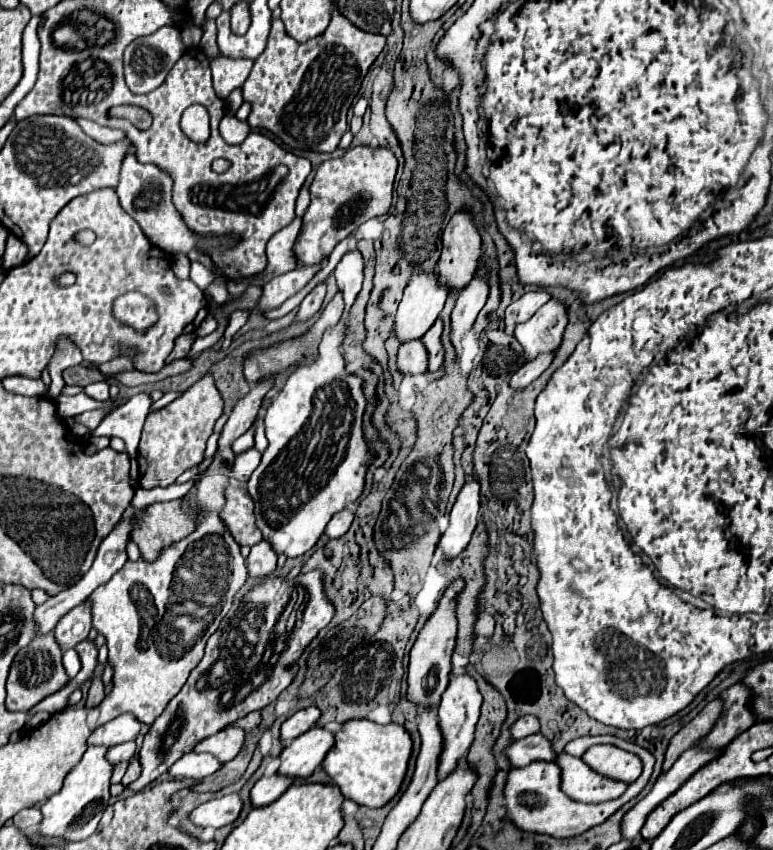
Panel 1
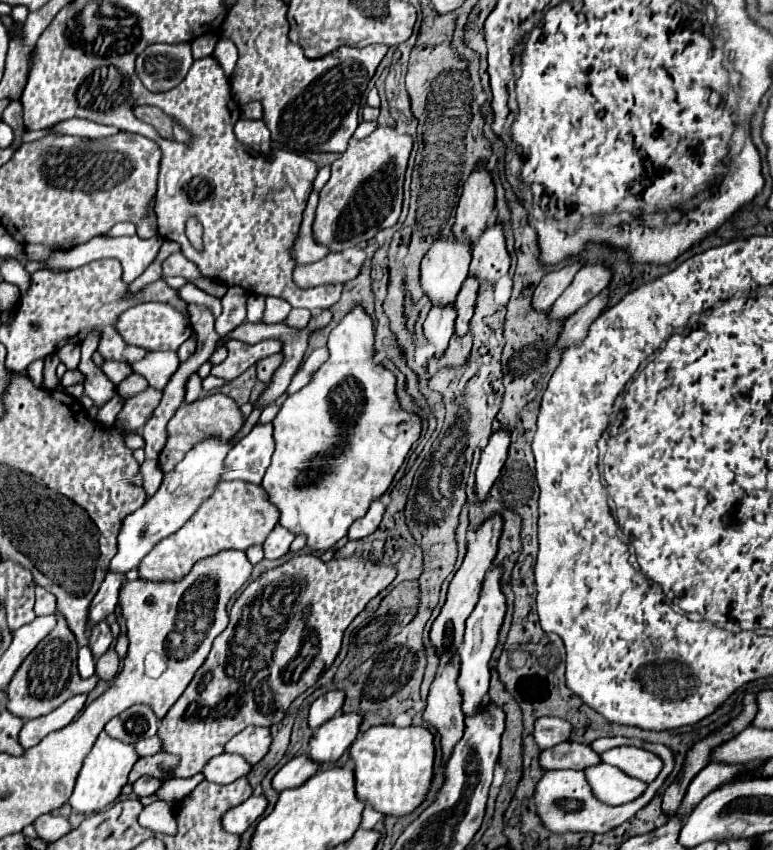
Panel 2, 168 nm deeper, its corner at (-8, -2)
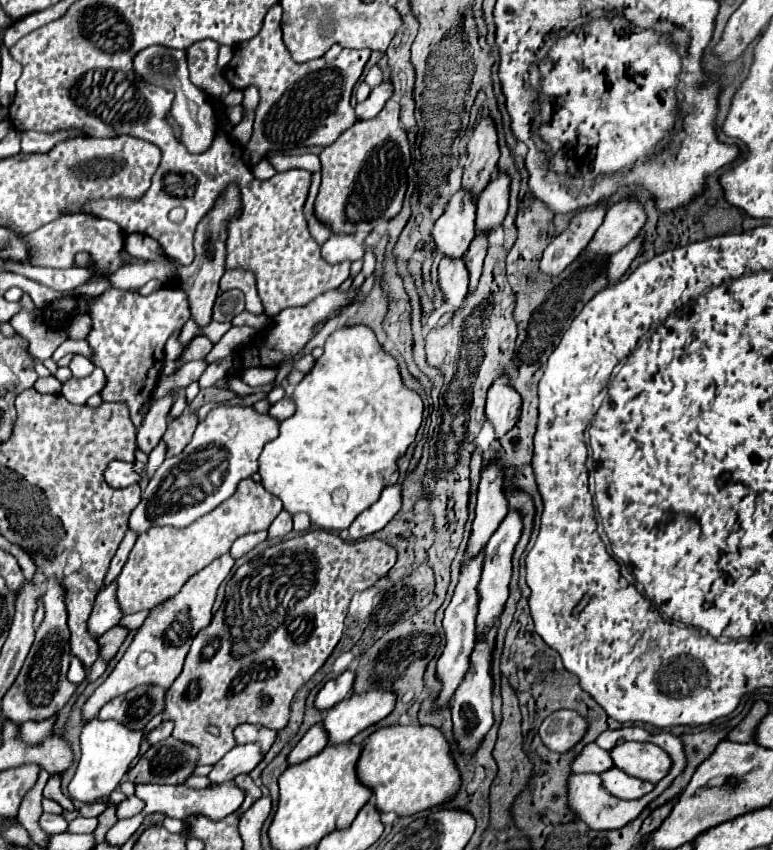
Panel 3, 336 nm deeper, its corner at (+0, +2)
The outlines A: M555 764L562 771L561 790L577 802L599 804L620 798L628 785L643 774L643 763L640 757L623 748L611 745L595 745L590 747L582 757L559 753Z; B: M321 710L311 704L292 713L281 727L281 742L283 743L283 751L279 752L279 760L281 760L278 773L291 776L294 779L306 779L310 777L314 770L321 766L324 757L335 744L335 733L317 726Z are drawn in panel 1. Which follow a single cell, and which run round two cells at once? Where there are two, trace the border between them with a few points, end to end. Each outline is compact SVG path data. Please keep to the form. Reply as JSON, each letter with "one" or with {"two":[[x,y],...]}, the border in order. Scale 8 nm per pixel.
{"A":{"two":[[581,759],[596,772],[607,777],[620,779],[627,785]]},"B":{"two":[[315,725],[294,737],[284,747]]}}

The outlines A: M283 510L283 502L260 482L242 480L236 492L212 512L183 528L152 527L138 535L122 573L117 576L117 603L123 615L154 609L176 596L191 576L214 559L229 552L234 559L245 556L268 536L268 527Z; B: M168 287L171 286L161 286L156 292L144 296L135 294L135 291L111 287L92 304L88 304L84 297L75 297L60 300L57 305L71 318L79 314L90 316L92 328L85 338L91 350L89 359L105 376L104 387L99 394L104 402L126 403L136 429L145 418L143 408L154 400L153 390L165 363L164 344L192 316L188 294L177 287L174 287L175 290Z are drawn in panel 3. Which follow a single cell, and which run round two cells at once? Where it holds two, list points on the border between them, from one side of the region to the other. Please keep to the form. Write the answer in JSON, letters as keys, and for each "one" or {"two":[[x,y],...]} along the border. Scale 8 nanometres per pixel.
{"A":{"two":[[266,530],[249,531],[240,535],[231,544],[229,551]]},"B":"one"}

